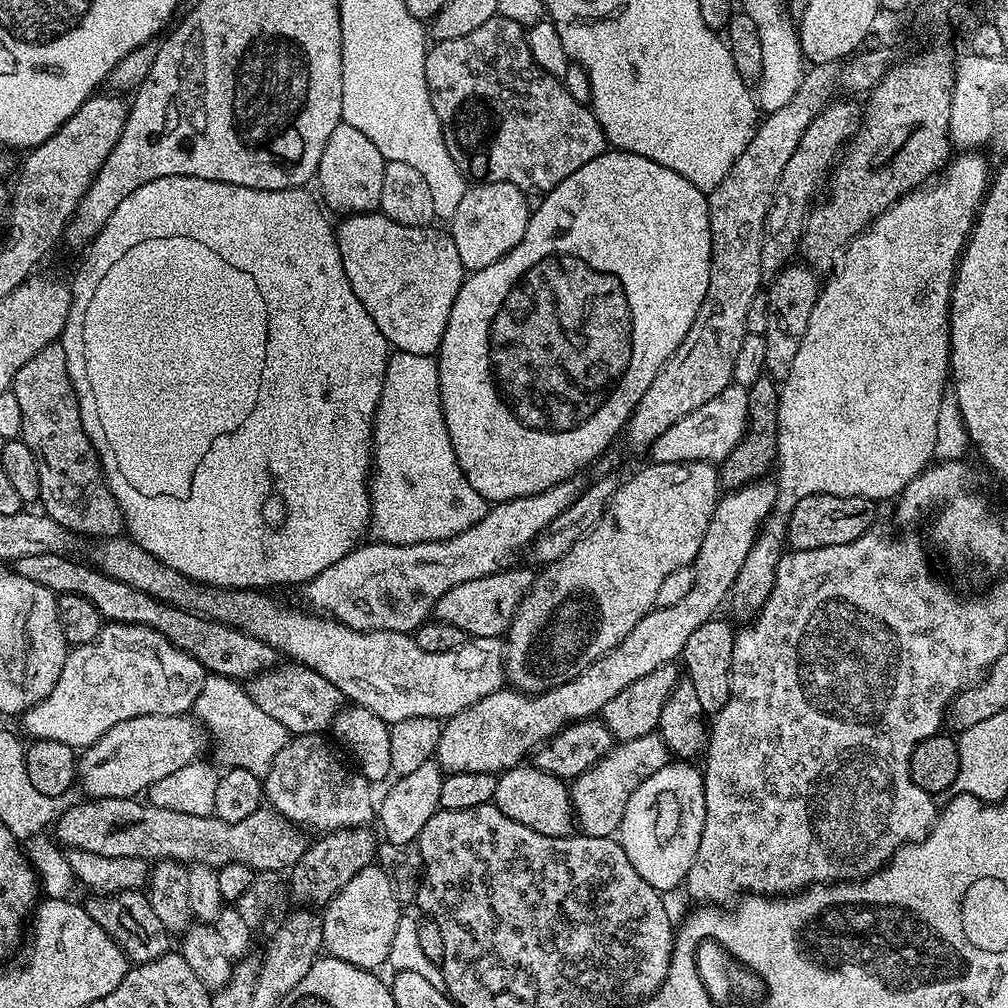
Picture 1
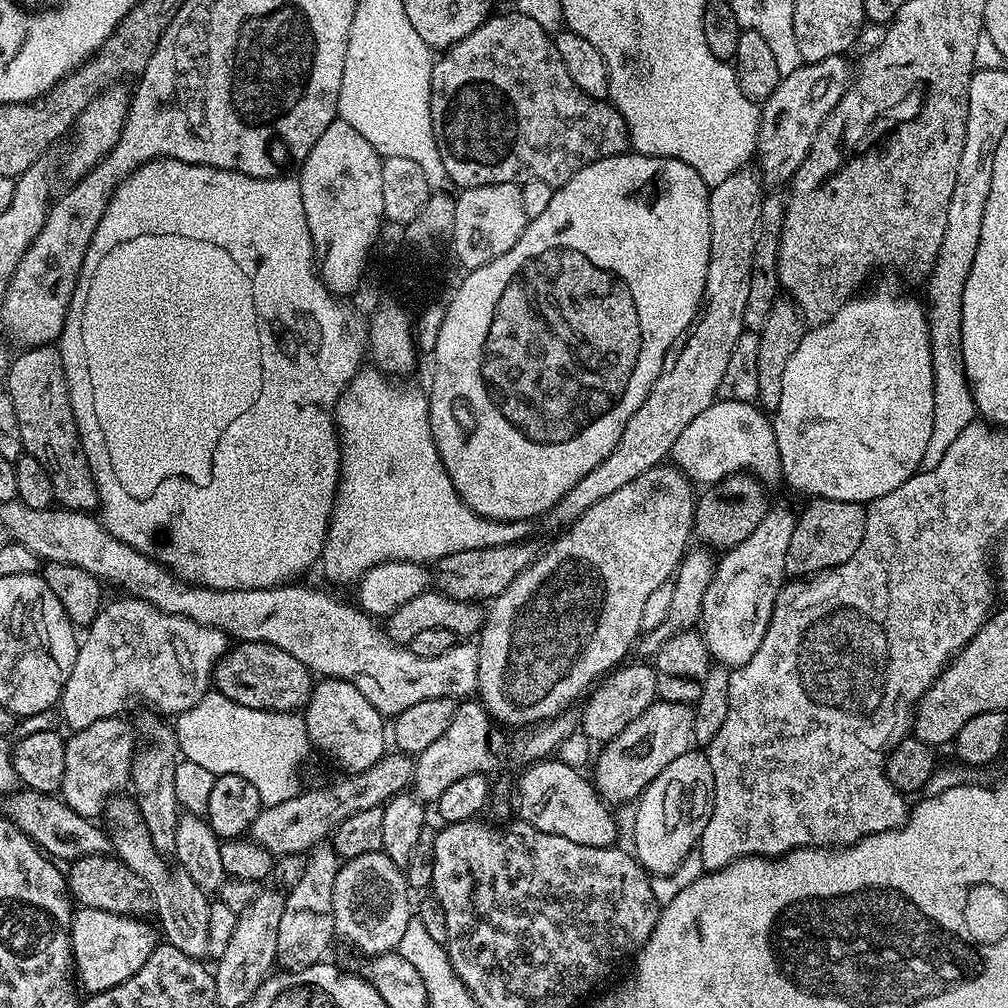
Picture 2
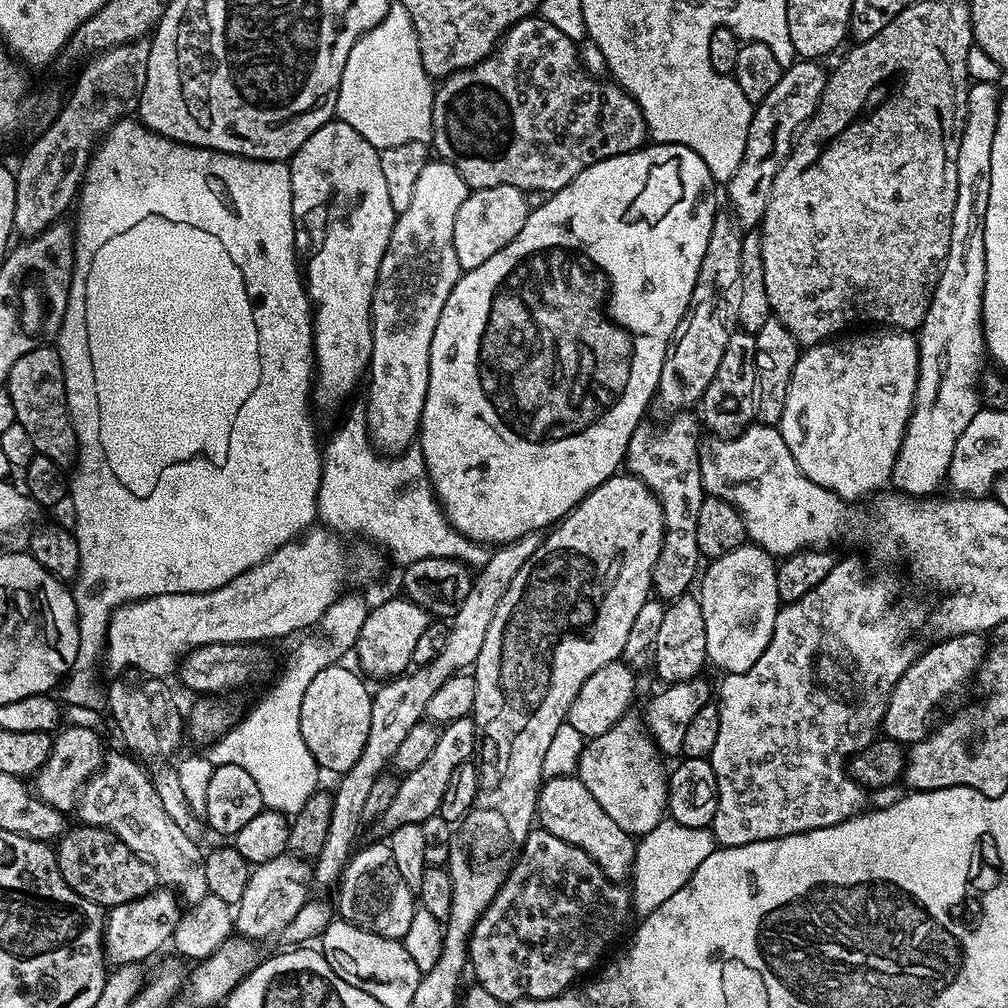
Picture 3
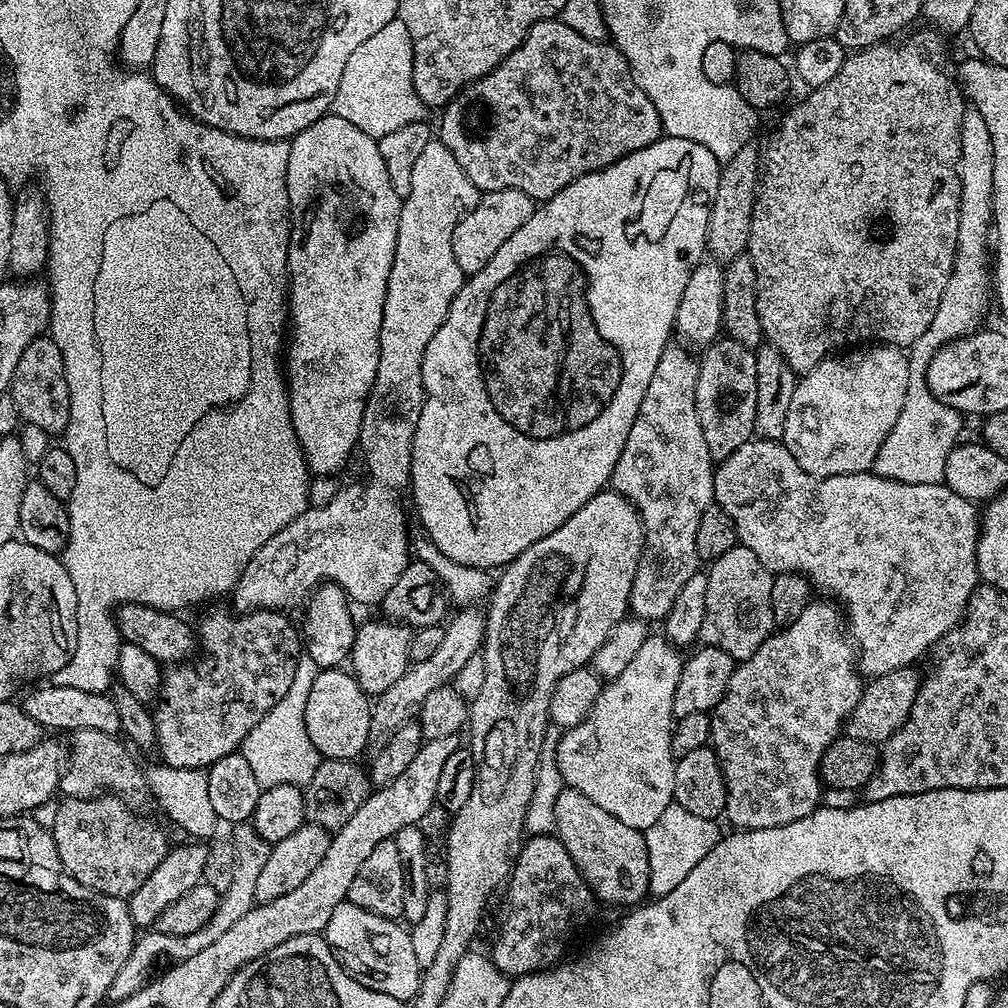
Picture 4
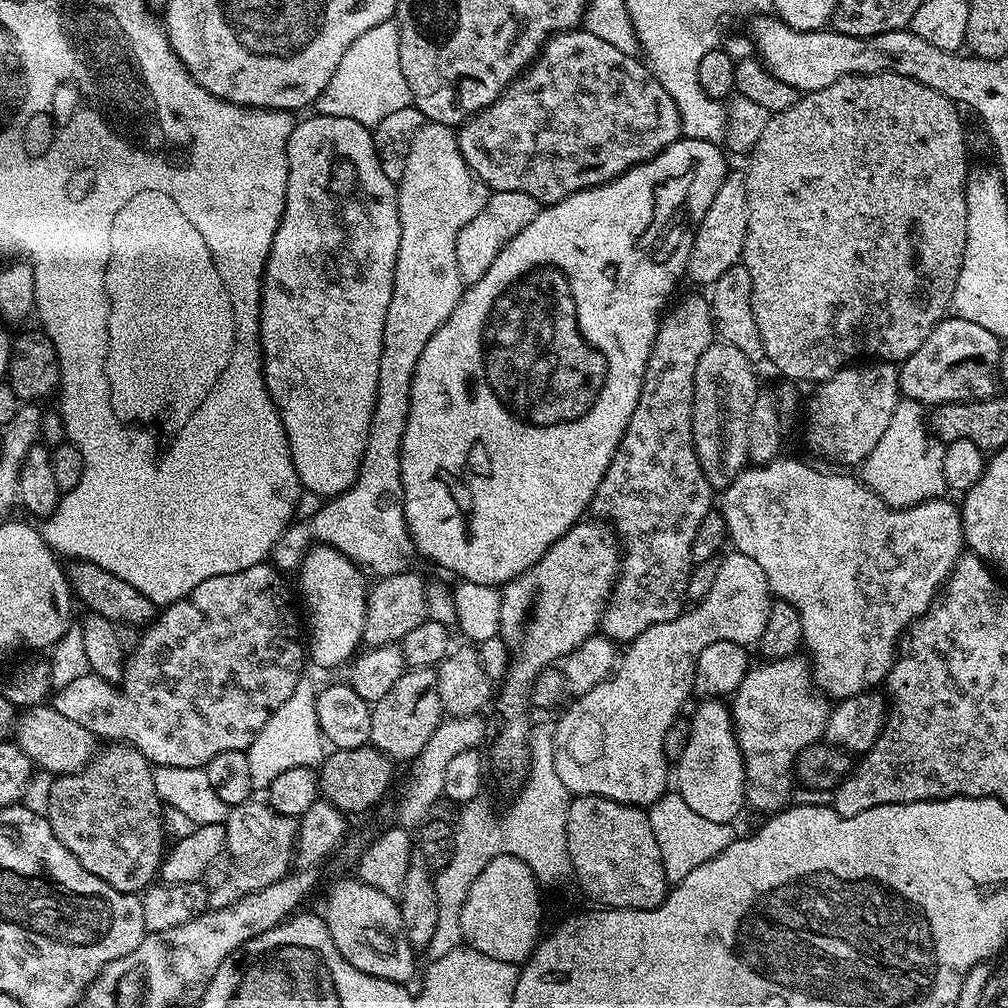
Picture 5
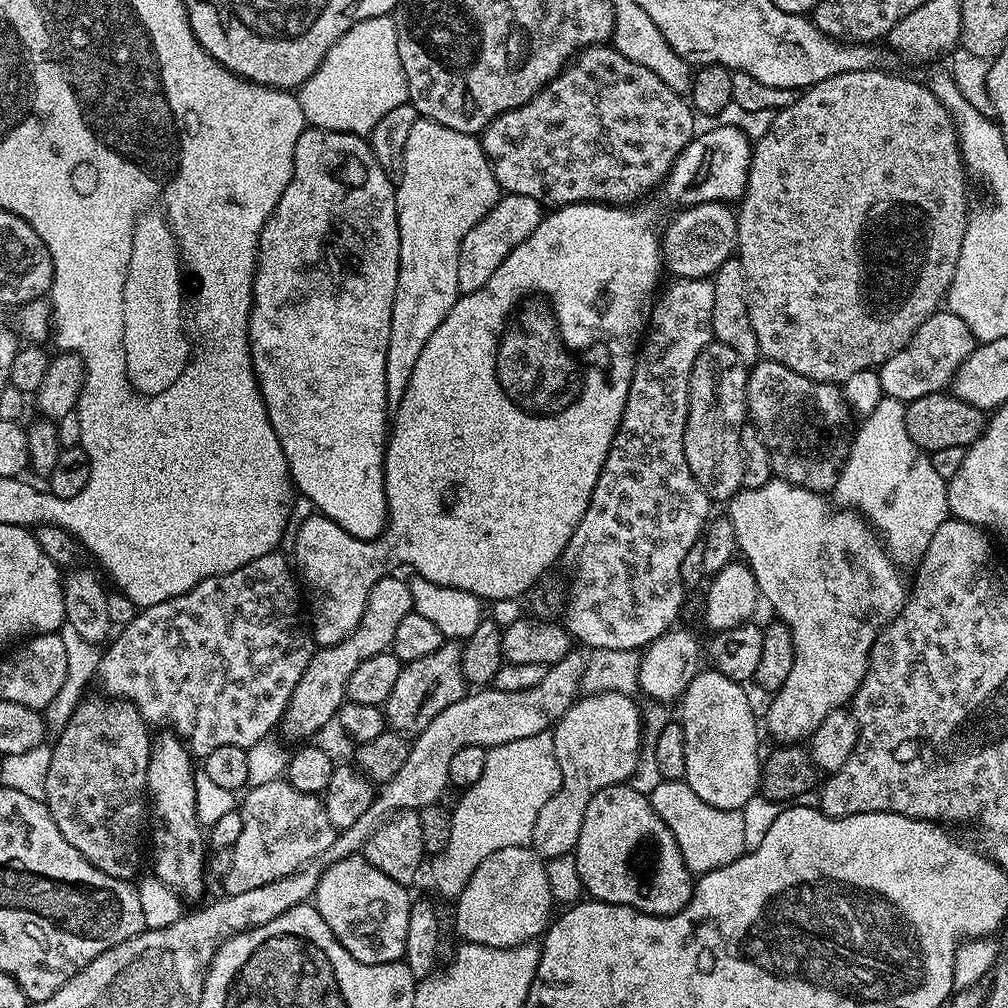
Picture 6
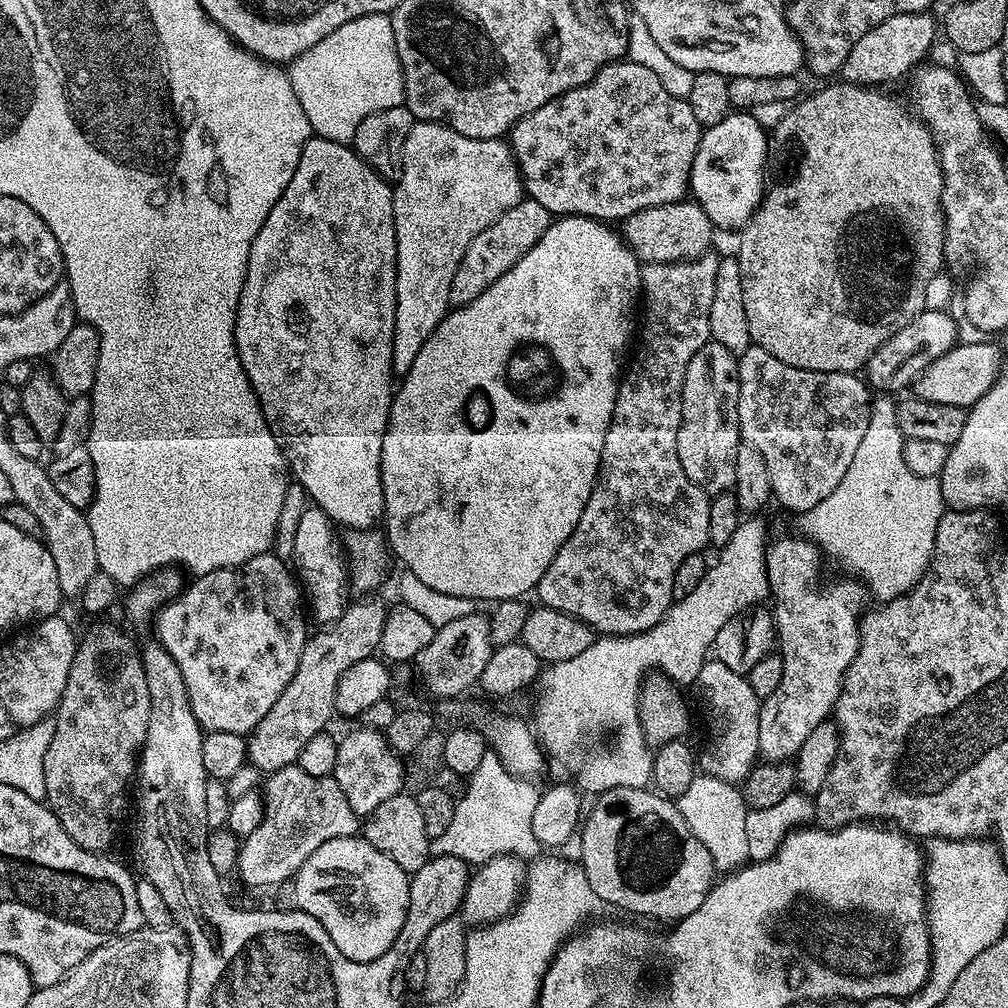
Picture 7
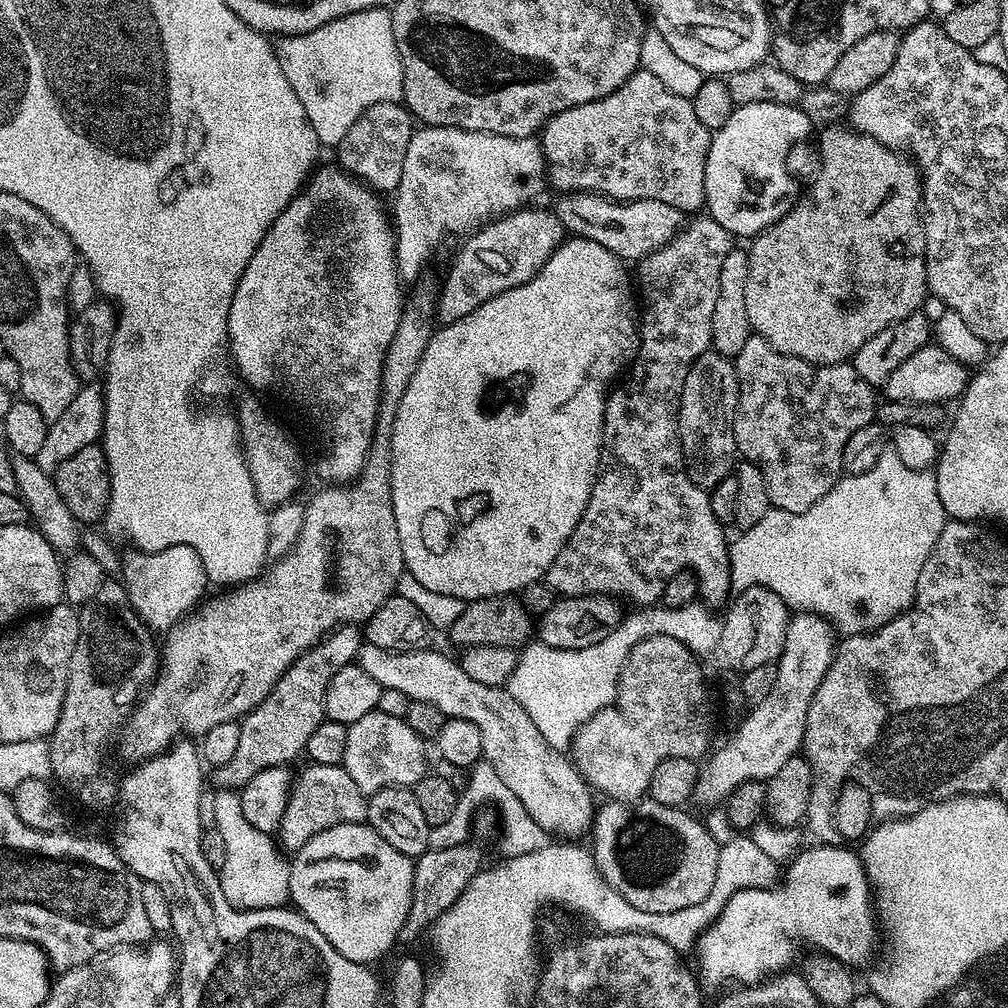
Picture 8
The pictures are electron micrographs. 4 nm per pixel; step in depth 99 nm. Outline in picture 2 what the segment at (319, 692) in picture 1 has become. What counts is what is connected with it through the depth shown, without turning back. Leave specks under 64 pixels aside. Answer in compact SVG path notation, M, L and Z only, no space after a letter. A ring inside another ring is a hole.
M257 640L233 643L213 668L210 680L230 702L267 712L299 713L307 707L314 687L313 673L294 654Z

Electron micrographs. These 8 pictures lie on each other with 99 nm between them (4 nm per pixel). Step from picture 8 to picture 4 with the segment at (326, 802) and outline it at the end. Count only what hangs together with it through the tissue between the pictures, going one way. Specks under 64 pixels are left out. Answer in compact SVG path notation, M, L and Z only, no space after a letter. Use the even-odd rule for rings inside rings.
M237 823L233 830L233 834L230 834L234 846L233 880L230 881L229 889L221 895L213 917L202 930L196 930L194 934L185 936L171 936L155 930L145 931L130 950L130 958L126 958L126 962L122 962L122 970L118 970L118 974L114 974L114 982L110 982L110 990L107 995L109 1001L115 1002L130 998L149 983L150 977L153 975L152 963L155 960L168 959L168 962L179 962L186 958L194 958L194 954L206 950L211 943L218 942L230 930L230 927L238 922L238 919L255 907L258 875L261 874L266 864L271 845L254 831L251 823Z

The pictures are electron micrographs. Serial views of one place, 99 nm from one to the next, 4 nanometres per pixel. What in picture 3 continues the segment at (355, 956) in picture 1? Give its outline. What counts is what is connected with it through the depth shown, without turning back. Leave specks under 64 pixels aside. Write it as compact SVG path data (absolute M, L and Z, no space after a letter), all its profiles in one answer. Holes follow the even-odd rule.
M387 843L368 844L365 848L357 847L340 874L339 888L340 893L337 894L336 900L334 899L339 919L348 920L374 934L382 934L395 940L403 938L406 930L410 930L410 922L414 922L418 900L414 895L414 889L405 882L398 871L394 854L388 849Z

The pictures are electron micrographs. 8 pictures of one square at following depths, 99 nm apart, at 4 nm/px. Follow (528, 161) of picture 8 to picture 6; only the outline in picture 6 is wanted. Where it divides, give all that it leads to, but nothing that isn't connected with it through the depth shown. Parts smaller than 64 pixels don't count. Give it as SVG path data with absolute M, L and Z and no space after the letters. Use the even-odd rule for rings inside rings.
M416 119L406 137L404 169L402 178L396 184L400 265L390 346L386 350L386 398L389 409L395 410L402 402L406 386L410 386L410 374L414 374L414 362L418 362L418 354L422 354L422 346L430 342L430 334L442 326L442 318L450 314L462 295L458 286L458 250L462 246L462 238L466 238L466 234L470 234L470 230L486 218L501 195L501 186L494 178L484 148L473 133L450 130L433 120Z

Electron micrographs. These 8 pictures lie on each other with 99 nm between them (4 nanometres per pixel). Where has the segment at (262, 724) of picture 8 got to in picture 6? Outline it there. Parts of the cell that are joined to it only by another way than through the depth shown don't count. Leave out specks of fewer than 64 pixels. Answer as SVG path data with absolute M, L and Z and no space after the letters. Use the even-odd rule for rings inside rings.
M382 575L376 579L370 594L364 597L364 610L360 613L358 627L342 640L317 647L310 658L310 666L306 666L298 686L294 686L294 694L290 694L282 721L282 729L290 739L303 741L315 737L312 736L315 732L322 731L331 720L333 723L337 719L340 708L346 703L350 674L354 674L354 670L358 670L366 658L374 658L374 654L391 649L394 633L401 625L402 618L411 612L412 599L407 579Z

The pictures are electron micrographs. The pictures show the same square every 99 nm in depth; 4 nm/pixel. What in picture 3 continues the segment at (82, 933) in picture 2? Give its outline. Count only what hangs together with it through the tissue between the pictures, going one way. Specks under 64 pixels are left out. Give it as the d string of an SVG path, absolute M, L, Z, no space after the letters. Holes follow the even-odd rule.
M157 886L153 892L134 902L122 902L122 906L107 909L104 922L105 957L116 966L148 961L163 944L171 941L181 911L181 901L175 891L167 886Z

